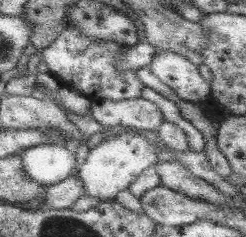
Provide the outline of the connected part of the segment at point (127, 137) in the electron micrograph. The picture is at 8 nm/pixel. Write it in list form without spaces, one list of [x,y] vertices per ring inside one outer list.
[[[122,131],[121,134],[105,137],[89,150],[84,163],[79,165],[77,177],[79,181],[82,181],[87,192],[86,195],[102,201],[112,200],[115,198],[115,194],[128,189],[142,171],[158,163],[158,154],[161,150],[138,131]]]

